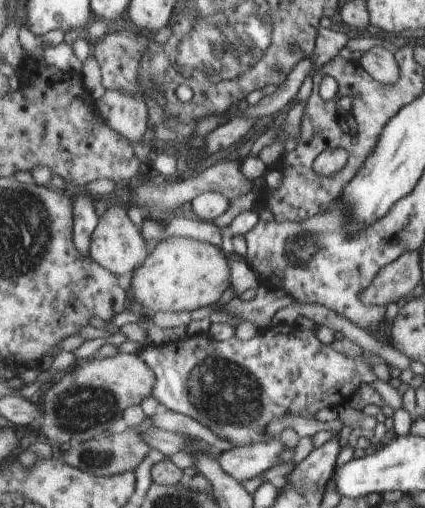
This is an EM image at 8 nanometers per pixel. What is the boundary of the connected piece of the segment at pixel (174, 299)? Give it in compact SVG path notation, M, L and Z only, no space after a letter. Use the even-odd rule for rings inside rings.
M176 235L162 240L151 252L149 260L136 270L130 298L150 314L186 312L212 306L222 300L225 290L233 286L233 267L222 247L196 238Z

